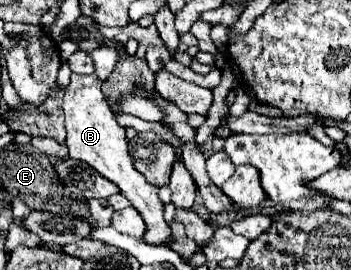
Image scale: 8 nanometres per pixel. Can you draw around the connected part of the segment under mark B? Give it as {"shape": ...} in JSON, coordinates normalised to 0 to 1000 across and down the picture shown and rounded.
{"shape":[[[202,278],[202,315],[179,344],[179,411],[185,411],[185,470],[191,470],[191,552],[197,581],[225,589],[265,619],[288,656],[328,678],[385,767],[407,819],[413,819],[413,870],[407,893],[425,907],[481,907],[493,893],[493,863],[464,811],[464,752],[447,730],[447,707],[407,648],[379,619],[379,596],[362,559],[356,522],[356,478],[328,448],[328,419],[311,404],[293,337],[288,337],[288,293],[265,278]]]}

